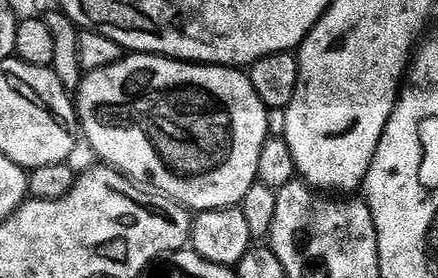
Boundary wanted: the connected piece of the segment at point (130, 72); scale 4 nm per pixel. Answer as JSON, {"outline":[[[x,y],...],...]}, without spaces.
{"outline":[[[126,54],[122,60],[106,68],[87,71],[83,75],[82,83],[76,89],[76,111],[80,132],[86,135],[90,148],[99,156],[101,163],[107,168],[115,168],[122,175],[142,186],[149,186],[153,191],[172,198],[183,209],[191,213],[211,212],[221,208],[236,208],[243,202],[242,199],[256,188],[258,167],[260,166],[260,150],[264,142],[271,135],[270,116],[266,104],[260,102],[256,90],[252,86],[249,75],[234,66],[215,66],[212,64],[196,64],[185,60],[171,60],[168,56],[153,54]]]}

